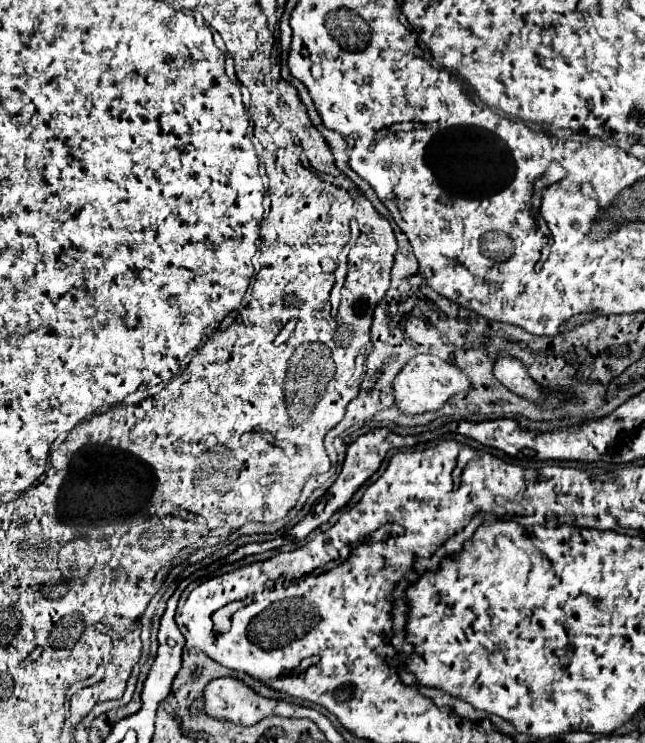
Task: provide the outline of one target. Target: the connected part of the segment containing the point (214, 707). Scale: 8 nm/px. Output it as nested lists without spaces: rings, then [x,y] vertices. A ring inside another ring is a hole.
[[[232,677],[210,681],[202,693],[202,699],[204,699],[204,713],[208,717],[220,719],[220,721],[230,721],[230,723],[242,725],[242,727],[252,727],[270,715],[278,715],[278,717],[310,717],[312,715],[312,713],[308,713],[308,709],[302,709],[296,703],[264,699]]]

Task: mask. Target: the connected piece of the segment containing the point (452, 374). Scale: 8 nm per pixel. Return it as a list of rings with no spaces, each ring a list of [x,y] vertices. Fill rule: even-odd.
[[[416,355],[412,357],[406,367],[396,375],[394,379],[394,395],[396,403],[402,413],[414,415],[414,413],[426,413],[426,411],[436,411],[442,407],[452,395],[460,391],[470,391],[472,383],[470,379],[452,363],[446,363],[438,357],[432,355]]]

